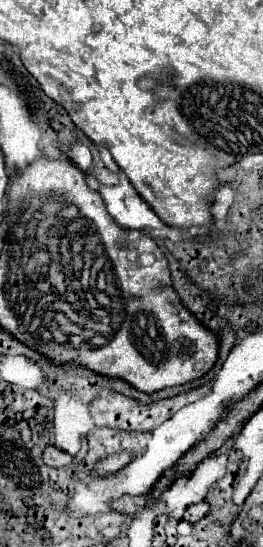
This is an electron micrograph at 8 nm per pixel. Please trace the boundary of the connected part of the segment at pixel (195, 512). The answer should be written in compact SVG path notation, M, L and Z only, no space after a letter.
M202 502L202 504L194 504L194 506L190 506L186 512L184 512L184 516L182 516L182 520L186 520L186 522L190 522L190 524L196 524L198 520L202 520L206 514L208 514L208 504L206 502Z

